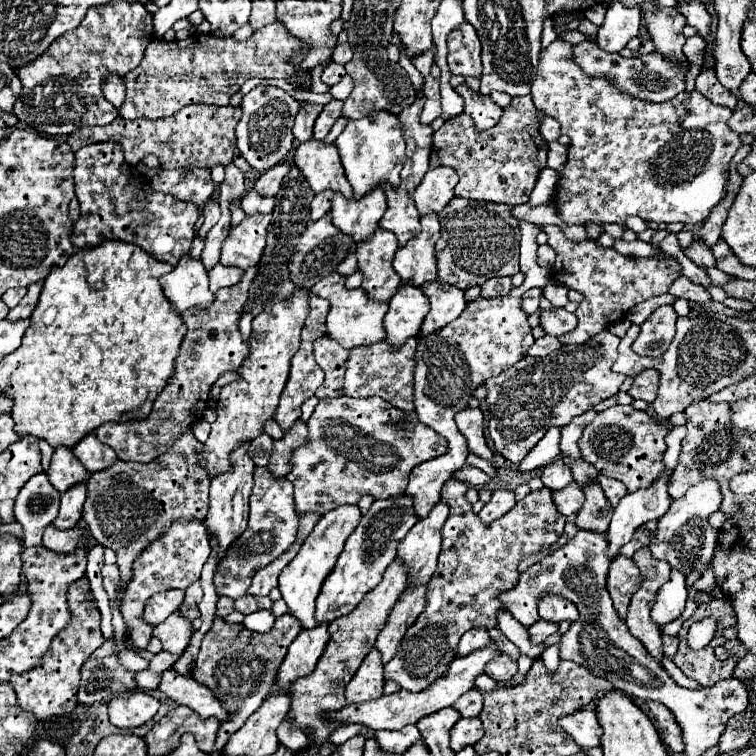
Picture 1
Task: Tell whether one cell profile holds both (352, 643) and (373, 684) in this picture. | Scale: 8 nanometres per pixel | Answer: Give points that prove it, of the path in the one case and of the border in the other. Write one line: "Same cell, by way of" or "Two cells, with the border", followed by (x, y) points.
Two cells, with the border (348, 704), (345, 697), (345, 689), (349, 681), (353, 679), (355, 673), (359, 670), (365, 657), (375, 648)

